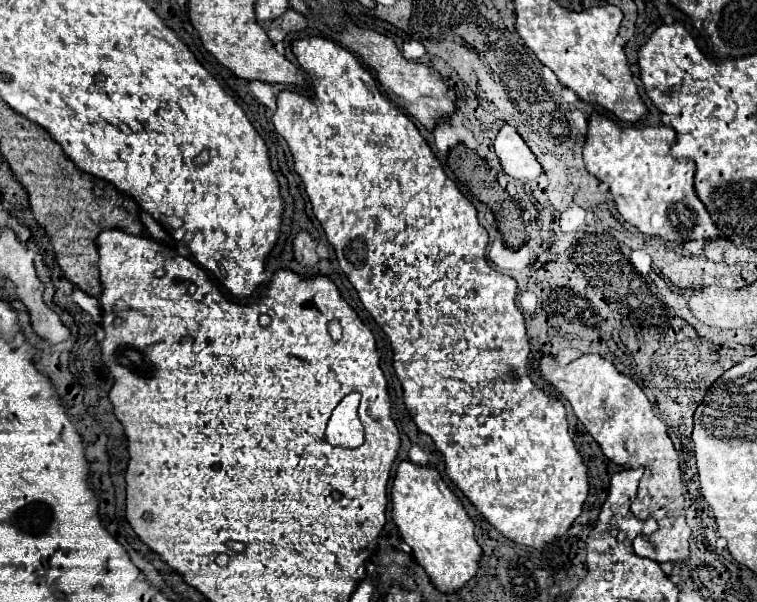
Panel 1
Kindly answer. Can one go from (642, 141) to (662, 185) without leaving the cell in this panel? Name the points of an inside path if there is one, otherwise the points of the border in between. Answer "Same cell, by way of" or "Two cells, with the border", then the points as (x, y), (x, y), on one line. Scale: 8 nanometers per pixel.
Same cell, by way of (654, 163)

